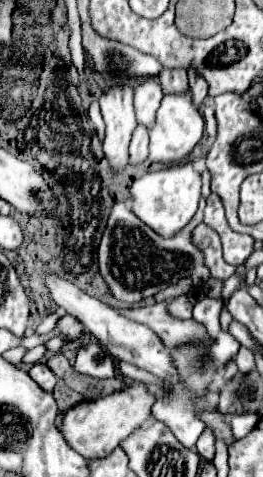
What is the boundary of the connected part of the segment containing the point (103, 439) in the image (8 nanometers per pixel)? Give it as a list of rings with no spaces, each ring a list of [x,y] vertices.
[[[139,384],[97,400],[79,402],[63,414],[61,434],[67,440],[67,444],[85,460],[103,458],[111,454],[111,450],[119,446],[121,440],[127,438],[131,430],[135,430],[135,426],[141,426],[151,416],[151,402],[155,402],[155,396],[147,390],[147,384]]]

